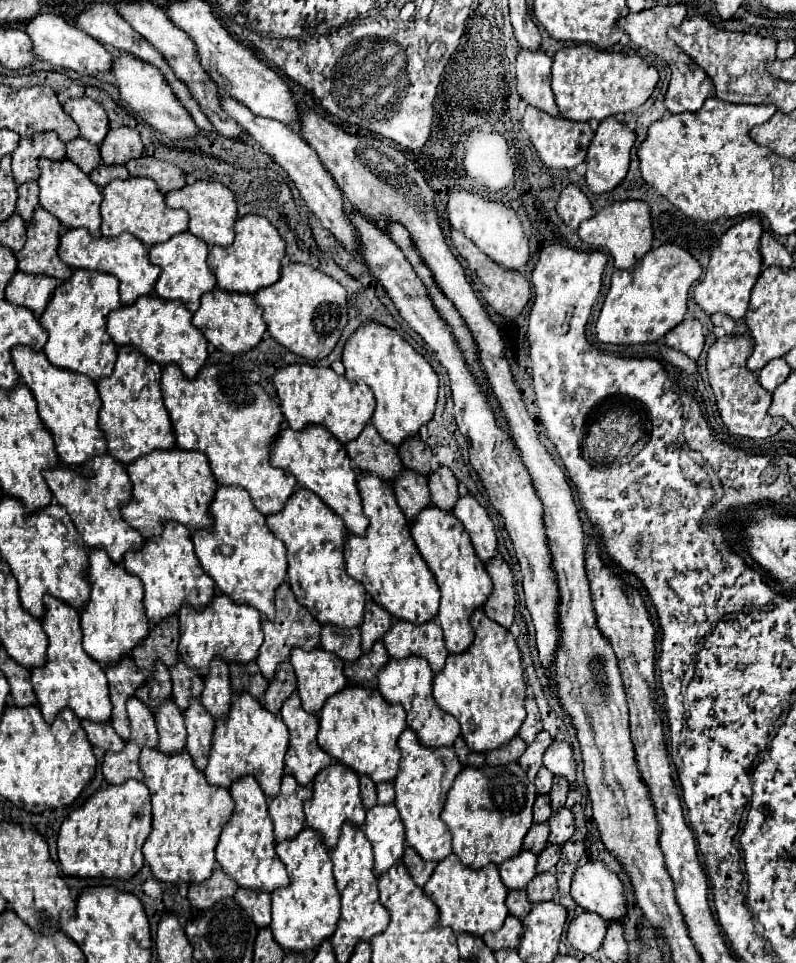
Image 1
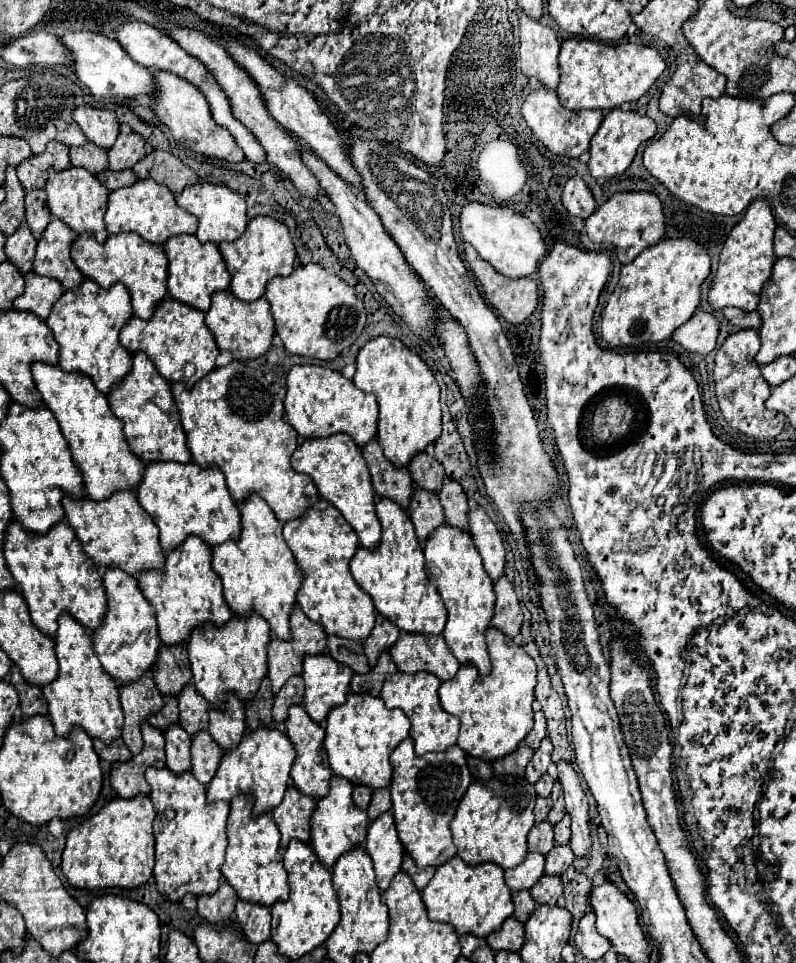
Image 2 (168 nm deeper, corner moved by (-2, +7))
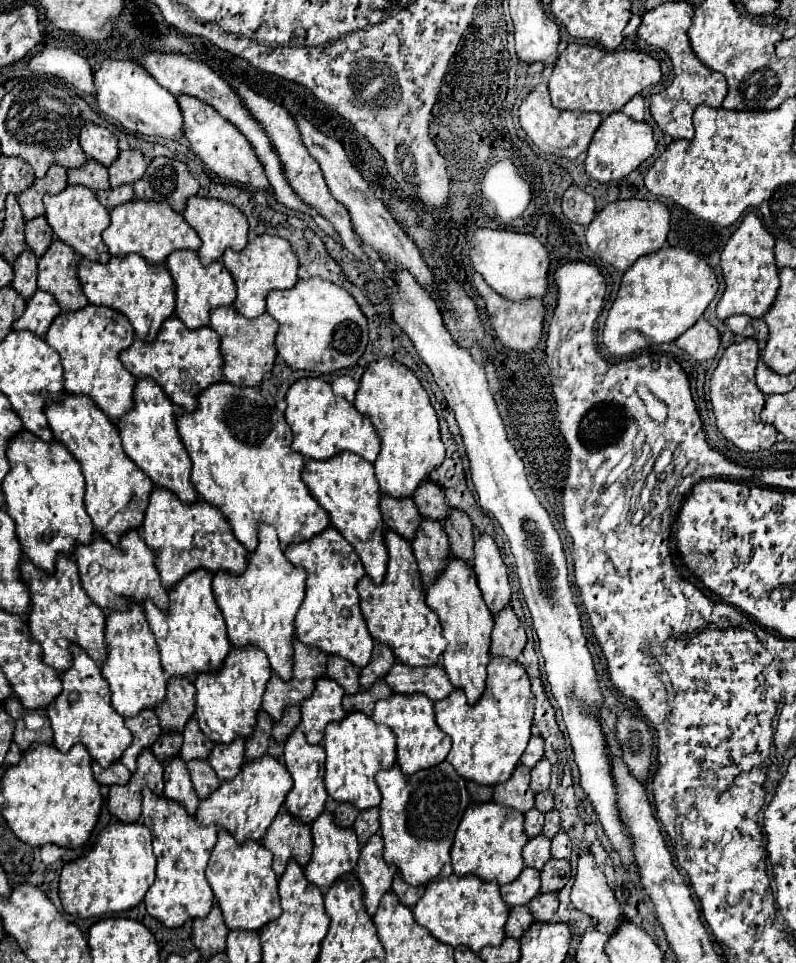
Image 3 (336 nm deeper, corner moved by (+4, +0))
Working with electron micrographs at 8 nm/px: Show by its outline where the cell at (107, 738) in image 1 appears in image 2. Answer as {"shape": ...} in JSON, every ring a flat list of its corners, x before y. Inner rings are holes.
{"shape":[[94,739,94,749,96,749,98,757,108,763,130,761,130,757,132,757,132,753,128,751,128,747,124,745,122,739,116,739,116,743,112,743,112,745,102,745,100,739]]}

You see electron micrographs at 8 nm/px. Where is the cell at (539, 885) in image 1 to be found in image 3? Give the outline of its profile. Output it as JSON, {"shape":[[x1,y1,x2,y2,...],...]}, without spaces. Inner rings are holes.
{"shape":[[552,892,552,894,538,894,534,896,534,900,530,900,528,904,534,920,538,922,550,922,556,914,556,908,558,908,558,894]]}

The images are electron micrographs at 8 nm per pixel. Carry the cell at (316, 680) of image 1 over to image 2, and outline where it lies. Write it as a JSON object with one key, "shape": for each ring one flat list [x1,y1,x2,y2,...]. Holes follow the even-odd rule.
{"shape":[[328,655,304,659,304,709,314,723,322,723,332,707,346,701,348,681,352,675,352,669,332,661]]}

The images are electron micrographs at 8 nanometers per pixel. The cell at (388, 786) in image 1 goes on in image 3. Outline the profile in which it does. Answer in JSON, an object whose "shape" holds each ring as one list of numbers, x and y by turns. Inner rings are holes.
{"shape":[[368,808,358,814,358,820,354,822,354,830,358,834,358,842,364,846,372,834,380,830,380,820,378,820,378,808]]}

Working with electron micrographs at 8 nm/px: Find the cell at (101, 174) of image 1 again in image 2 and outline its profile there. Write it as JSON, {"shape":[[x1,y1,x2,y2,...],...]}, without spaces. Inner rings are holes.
{"shape":[[108,169,104,173,98,173,96,177,110,191,116,191,116,189,122,189,122,187,128,187,128,185,134,185,138,181,138,177,136,177,136,173,132,169,124,169,124,171,110,171]]}

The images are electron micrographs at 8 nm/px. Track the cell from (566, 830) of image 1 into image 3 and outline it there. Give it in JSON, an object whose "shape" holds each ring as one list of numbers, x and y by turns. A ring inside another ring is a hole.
{"shape":[[558,832,554,838,552,838,552,856,554,858,564,858,568,860,572,854,572,848,570,848,570,838,566,832]]}

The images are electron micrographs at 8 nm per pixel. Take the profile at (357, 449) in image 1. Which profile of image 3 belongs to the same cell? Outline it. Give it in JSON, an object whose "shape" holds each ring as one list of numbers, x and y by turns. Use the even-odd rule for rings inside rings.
{"shape":[[380,494,380,512,382,512,386,528,398,532,406,540,414,536,420,522,420,512,410,498,394,500,392,496]]}

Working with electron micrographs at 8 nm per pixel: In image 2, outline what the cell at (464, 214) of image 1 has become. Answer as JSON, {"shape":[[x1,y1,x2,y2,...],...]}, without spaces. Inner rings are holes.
{"shape":[[468,203,462,209,460,231,466,243,470,243,484,261,488,261,498,273,510,279,530,277,536,273,540,259,546,255,546,243,538,227,524,215,514,213,508,207,490,207,482,203]]}

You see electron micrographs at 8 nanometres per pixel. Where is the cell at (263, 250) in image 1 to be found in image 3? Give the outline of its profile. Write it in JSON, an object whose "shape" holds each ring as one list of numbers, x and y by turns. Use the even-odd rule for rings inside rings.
{"shape":[[268,234,256,236,240,252,228,248,222,256,222,264,230,270,238,288,234,308,246,318,256,318,266,310,266,294,270,290,292,288,298,280,298,258,290,248,290,242,278,236,268,236]]}

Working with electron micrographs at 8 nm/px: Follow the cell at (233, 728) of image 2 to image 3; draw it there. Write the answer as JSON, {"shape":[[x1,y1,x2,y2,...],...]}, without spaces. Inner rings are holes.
{"shape":[[238,736,234,744,216,744,208,756,208,762,220,780,234,778,244,764,244,736]]}

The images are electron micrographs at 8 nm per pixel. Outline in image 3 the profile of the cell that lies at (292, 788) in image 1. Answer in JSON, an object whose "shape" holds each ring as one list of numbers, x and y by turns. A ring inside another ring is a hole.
{"shape":[[280,812,270,824,264,846,272,852,272,870,280,876,286,868,286,862,294,858,300,866,306,866,312,856,312,834,310,824,298,820,288,812]]}

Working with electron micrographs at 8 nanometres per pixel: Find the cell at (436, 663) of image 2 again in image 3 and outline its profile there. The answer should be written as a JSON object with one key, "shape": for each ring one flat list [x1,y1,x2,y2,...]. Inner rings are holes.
{"shape":[[398,662,386,674,386,684,394,692,402,692,402,694,422,692,434,702,446,698,454,688,444,668,440,668,440,664,432,664,430,668,410,668]]}

